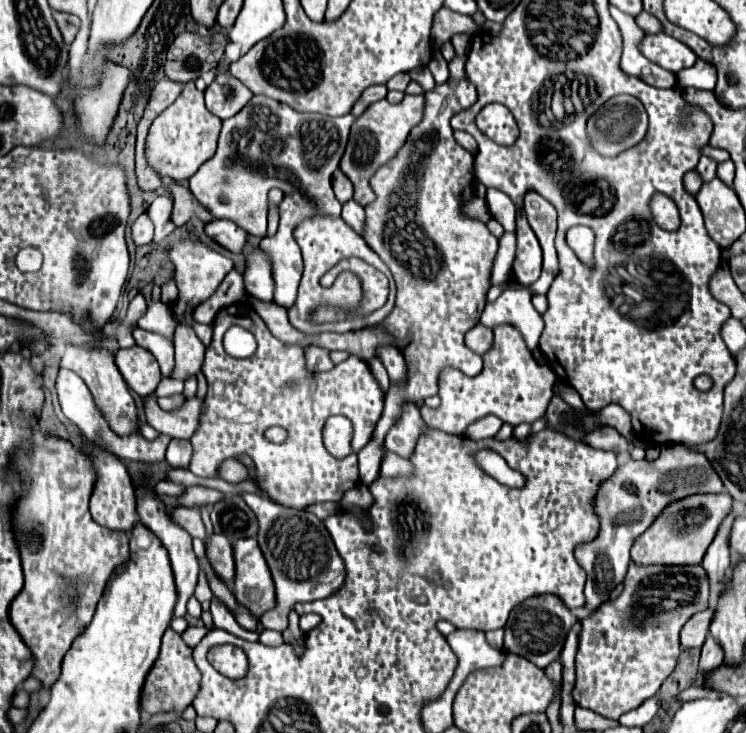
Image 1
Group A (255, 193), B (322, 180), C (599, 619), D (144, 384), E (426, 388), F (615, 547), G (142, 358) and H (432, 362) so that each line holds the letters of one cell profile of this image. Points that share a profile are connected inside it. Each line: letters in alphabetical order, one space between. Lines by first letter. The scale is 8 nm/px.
A B
C
D G
E H
F

